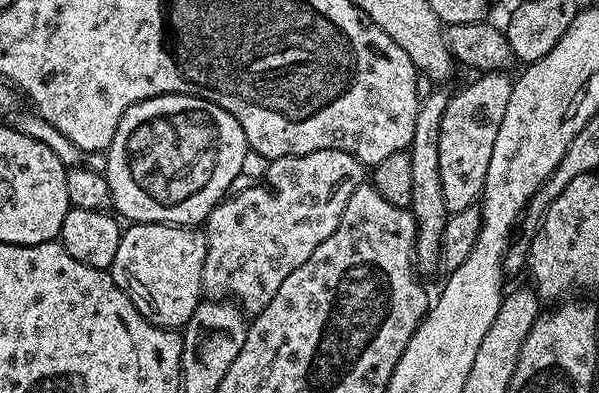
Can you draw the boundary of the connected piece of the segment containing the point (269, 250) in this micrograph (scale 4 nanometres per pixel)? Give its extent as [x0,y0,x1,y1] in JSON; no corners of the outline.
[203,150,365,318]

